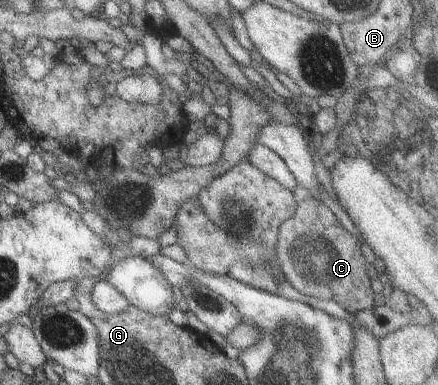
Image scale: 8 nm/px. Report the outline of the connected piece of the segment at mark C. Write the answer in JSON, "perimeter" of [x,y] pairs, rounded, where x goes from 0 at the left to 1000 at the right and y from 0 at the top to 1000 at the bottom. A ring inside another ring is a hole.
{"perimeter":[[[671,483],[664,491],[676,538],[674,551],[632,590],[628,626],[628,678],[639,688],[651,727],[676,758],[699,769],[721,771],[740,782],[765,782],[797,816],[840,803],[852,795],[845,722],[836,712],[836,678],[822,649],[822,629],[774,582],[763,553],[728,525],[696,486]]]}

